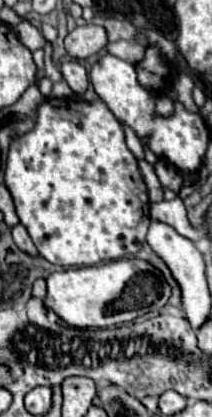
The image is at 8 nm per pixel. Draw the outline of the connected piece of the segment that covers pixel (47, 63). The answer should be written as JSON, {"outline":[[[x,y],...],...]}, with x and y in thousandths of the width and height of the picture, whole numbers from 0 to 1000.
{"outline":[[[217,98],[217,108],[208,113],[208,175],[212,180],[245,194],[269,197],[288,194],[292,180],[278,165],[255,156],[245,146],[245,106]]]}

